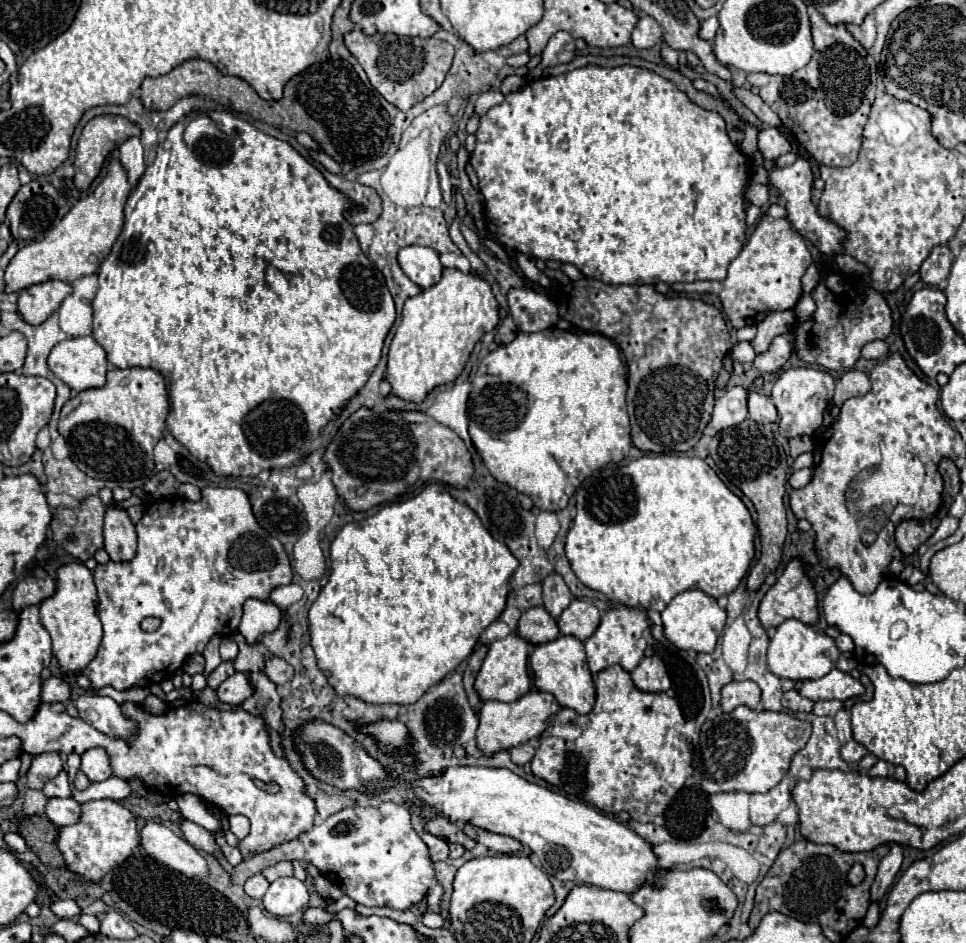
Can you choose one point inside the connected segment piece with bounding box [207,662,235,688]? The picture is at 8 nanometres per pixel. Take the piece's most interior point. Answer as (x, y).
(225, 669)

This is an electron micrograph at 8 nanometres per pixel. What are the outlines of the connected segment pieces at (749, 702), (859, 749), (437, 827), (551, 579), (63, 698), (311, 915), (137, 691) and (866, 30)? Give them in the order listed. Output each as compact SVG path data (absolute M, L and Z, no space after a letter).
M733 680L721 690L721 708L725 712L733 712L737 706L757 708L761 704L761 690L751 680Z
M849 740L847 744L843 744L843 746L841 746L841 758L843 758L845 762L855 764L855 762L859 762L865 754L867 754L865 746L861 746L861 744L859 744L859 742L855 742L855 740Z
M433 816L431 820L425 822L425 830L429 830L431 834L447 840L447 842L457 842L457 844L463 844L467 850L475 844L469 836L463 834L461 828L457 828L457 824L445 820L445 816Z
M557 572L547 576L543 580L543 606L547 608L547 612L553 618L559 618L561 612L569 606L569 602L571 602L571 592L565 580Z
M49 678L43 682L41 702L67 702L69 696L69 684L63 678Z
M307 908L303 918L305 918L305 922L307 922L309 926L321 926L321 924L327 924L327 922L331 920L331 914L327 914L327 912L321 910L321 908Z
M107 686L105 692L97 693L101 696L109 696L109 698L113 698L119 704L123 704L123 702L137 702L137 704L141 704L149 696L149 690L147 688L131 688L127 692L117 692L117 690L113 690L113 688Z
M873 12L871 14L867 14L865 16L865 20L863 20L863 24L847 24L847 30L865 46L865 48L871 48L873 46L873 42L875 42L875 16L873 16Z

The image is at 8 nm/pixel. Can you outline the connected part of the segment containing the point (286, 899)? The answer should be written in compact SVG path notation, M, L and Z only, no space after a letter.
M279 878L271 882L269 890L263 896L263 906L273 916L285 918L301 908L305 908L309 902L309 892L303 882L297 878Z

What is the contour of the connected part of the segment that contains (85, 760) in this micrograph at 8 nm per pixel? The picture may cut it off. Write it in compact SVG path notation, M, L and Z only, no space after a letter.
M91 748L81 756L81 772L85 772L85 776L91 782L103 782L107 778L111 778L111 766L109 766L109 758L105 754L103 748Z

